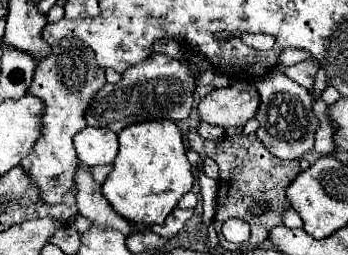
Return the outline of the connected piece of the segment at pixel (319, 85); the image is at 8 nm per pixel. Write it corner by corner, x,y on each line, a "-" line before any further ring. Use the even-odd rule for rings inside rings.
320,67
317,76
315,76
315,84
313,84
313,88
311,88
313,98
319,100
319,98
321,98
321,92
323,92
325,88
327,88
327,76
325,76
325,70
323,67

